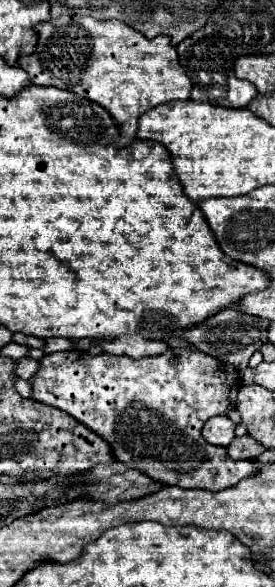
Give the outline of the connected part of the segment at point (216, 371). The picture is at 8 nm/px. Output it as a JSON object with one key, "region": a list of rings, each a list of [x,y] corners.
{"region":[[[167,348],[159,356],[145,356],[139,360],[105,352],[91,356],[85,350],[47,354],[41,360],[39,372],[29,380],[33,384],[33,398],[71,414],[111,446],[115,460],[123,462],[127,468],[141,470],[149,478],[157,478],[167,486],[203,488],[211,492],[235,486],[239,480],[259,470],[257,462],[231,460],[225,448],[213,446],[201,436],[201,428],[211,416],[227,414],[235,408],[237,392],[241,388],[239,368],[227,366],[227,362],[219,362],[217,358],[211,358],[197,348],[177,348],[179,364],[171,364],[173,354],[173,348]]]}

